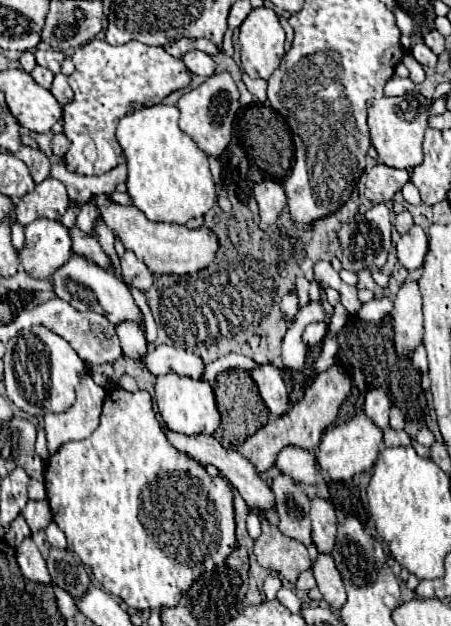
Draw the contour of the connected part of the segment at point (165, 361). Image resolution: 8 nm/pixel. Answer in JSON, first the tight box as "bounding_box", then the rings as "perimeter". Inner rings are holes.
{"bounding_box":[141,345,205,379],"perimeter":[[[157,345],[155,349],[149,349],[143,355],[141,363],[155,377],[167,375],[167,373],[179,373],[193,379],[201,379],[201,373],[205,367],[201,357],[197,357],[195,353],[169,347],[169,345]]]}

